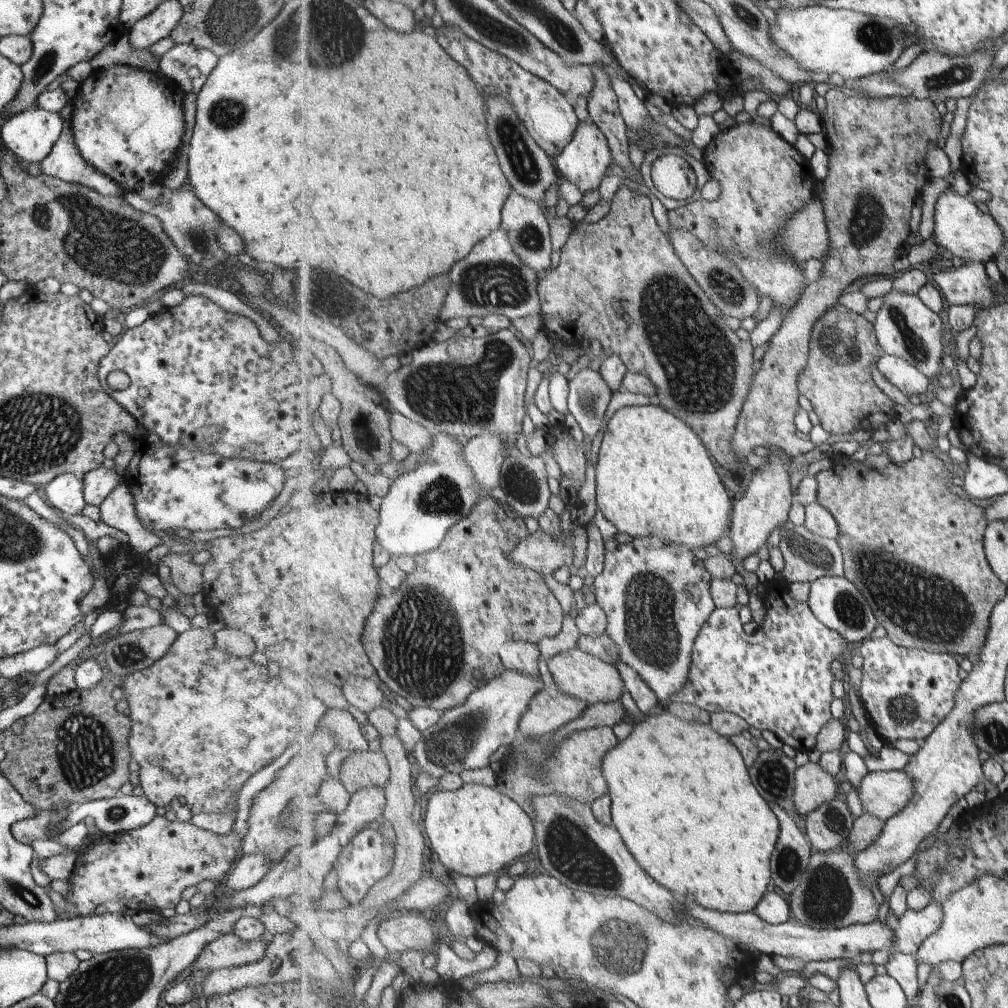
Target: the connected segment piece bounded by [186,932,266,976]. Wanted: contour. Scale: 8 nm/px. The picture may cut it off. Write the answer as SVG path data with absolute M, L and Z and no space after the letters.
M228 932L206 944L186 974L190 976L193 970L208 973L221 967L231 968L258 961L264 955L265 947L266 944L259 939L246 941Z

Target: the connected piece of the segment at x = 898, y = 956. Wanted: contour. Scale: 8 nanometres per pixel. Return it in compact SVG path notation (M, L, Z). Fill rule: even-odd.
M895 953L890 956L887 964L884 964L885 973L889 974L901 984L908 999L917 1002L923 989L920 985L917 970L919 970L918 954Z

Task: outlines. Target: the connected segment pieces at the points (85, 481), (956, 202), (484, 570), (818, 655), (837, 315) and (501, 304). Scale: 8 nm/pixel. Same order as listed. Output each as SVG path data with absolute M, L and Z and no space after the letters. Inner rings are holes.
M99 466L92 471L87 471L81 478L84 502L99 506L117 485L124 484L125 476L117 474L114 468Z
M947 191L938 197L935 204L933 233L935 242L954 256L983 264L995 262L1006 243L1001 225L990 212L981 212L981 208L969 196L961 197Z
M487 496L485 500L473 510L471 516L465 518L463 521L459 521L456 526L453 526L453 528L449 530L449 542L461 544L461 546L442 546L439 547L438 550L417 555L417 568L409 574L409 578L407 578L391 596L379 598L379 604L377 604L375 612L370 614L370 621L367 620L367 632L365 632L363 640L367 640L367 648L370 649L370 655L373 657L374 668L377 670L381 680L385 682L395 694L404 697L413 707L429 707L445 713L449 709L465 704L467 699L470 698L471 693L485 686L491 679L499 678L503 674L506 664L501 662L501 656L499 656L499 644L501 644L503 638L509 638L509 636L511 636L511 638L515 638L516 641L531 641L536 643L539 642L541 638L557 636L559 632L561 632L561 628L563 628L563 608L561 608L558 597L554 594L551 596L550 588L547 588L545 580L543 580L538 572L518 565L515 561L512 561L510 557L512 550L532 534L527 530L525 522L523 522L521 518L517 518L517 522L513 520L513 524L509 524L509 528L507 528L507 546L503 546L503 548L491 548L491 552L473 550L473 548L481 548L479 544L475 544L475 528L477 528L477 526L475 526L476 517L477 519L479 519L479 517L485 519L485 522L487 522L488 518L497 518L498 514L501 514L501 510L503 510L503 508L499 506L499 502L493 497ZM467 522L469 522L469 528L473 528L473 530L467 530L467 532L465 532L463 524L467 524Z
M774 577L764 585L766 614L762 624L753 633L745 632L739 608L716 608L713 611L695 639L689 679L685 687L670 698L670 703L695 705L710 714L735 713L750 726L760 731L770 730L784 744L799 752L808 753L816 749L819 733L833 719L831 702L835 698L835 676L831 672L831 662L835 659L845 662L848 656L846 640L815 616L808 601L795 600L788 588L789 583Z
M840 302L815 325L810 340L807 368L800 376L798 387L800 394L810 401L820 424L826 424L825 430L839 434L855 432L858 428L865 429L869 433L879 432L879 428L886 428L889 420L897 416L903 417L892 398L879 388L872 373L877 358L884 352L878 341L875 325Z
M503 228L494 230L480 240L466 259L454 264L450 270L450 290L447 291L442 306L442 319L445 324L455 319L471 316L486 317L492 314L507 316L511 320L542 314L537 271L524 263L515 252L510 236Z

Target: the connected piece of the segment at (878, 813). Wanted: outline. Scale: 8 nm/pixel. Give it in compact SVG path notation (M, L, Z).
M905 770L870 772L862 778L861 784L855 788L855 791L859 796L863 812L882 821L888 821L898 815L915 794L914 781Z

